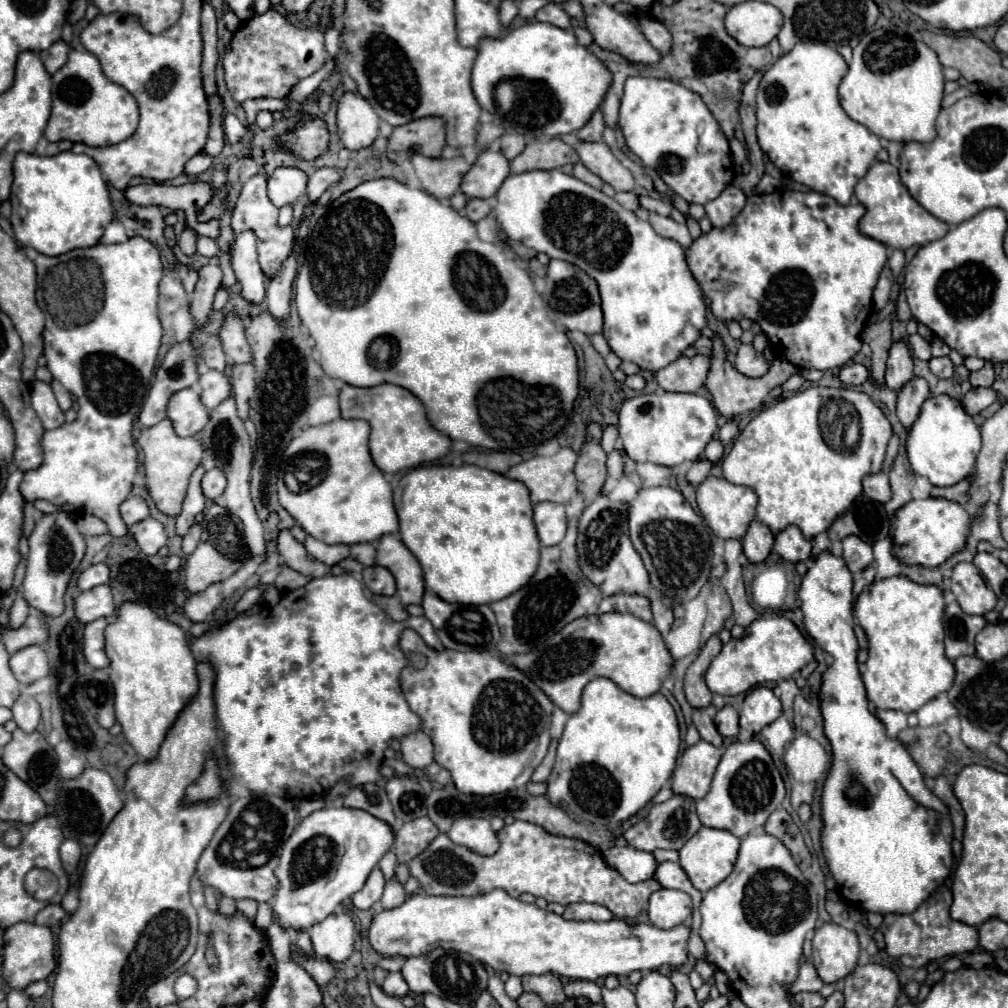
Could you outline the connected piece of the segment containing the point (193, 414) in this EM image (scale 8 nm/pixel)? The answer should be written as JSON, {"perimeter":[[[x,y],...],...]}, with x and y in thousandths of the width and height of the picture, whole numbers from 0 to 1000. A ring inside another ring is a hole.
{"perimeter":[[[183,385],[175,389],[165,405],[167,415],[177,433],[192,433],[206,419],[206,407],[200,403],[196,391],[190,385]]]}

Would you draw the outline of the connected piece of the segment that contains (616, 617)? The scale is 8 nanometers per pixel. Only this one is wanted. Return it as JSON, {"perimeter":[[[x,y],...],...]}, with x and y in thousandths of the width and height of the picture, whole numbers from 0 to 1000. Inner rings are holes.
{"perimeter":[[[615,607],[573,613],[560,621],[552,631],[544,633],[538,643],[508,651],[504,657],[526,671],[546,690],[546,694],[563,708],[569,708],[575,702],[579,681],[593,671],[609,675],[627,690],[643,692],[655,685],[657,677],[669,663],[669,653],[653,623],[627,609]]]}

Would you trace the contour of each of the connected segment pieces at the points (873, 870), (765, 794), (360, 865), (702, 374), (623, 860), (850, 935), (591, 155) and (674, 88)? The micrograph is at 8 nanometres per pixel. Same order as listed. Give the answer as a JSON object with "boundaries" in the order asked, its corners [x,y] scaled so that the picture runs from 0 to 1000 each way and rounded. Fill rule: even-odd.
{"boundaries":[[[[813,548],[798,569],[792,591],[802,629],[827,653],[815,673],[817,726],[825,736],[827,746],[827,758],[815,786],[815,843],[821,861],[829,871],[835,893],[841,897],[871,907],[907,905],[938,873],[944,861],[944,817],[940,801],[919,781],[918,771],[903,752],[901,744],[891,734],[879,732],[875,716],[861,704],[861,694],[849,657],[851,639],[845,625],[845,569],[837,560],[837,554],[827,552],[825,548]]],[[[752,734],[726,736],[710,762],[704,786],[690,796],[690,804],[698,819],[722,823],[728,829],[738,831],[742,825],[758,819],[762,810],[776,798],[778,790],[780,782],[776,770],[760,742]]],[[[327,800],[310,806],[308,810],[298,813],[292,827],[282,835],[278,859],[274,861],[276,885],[272,897],[272,913],[292,923],[302,923],[321,913],[325,907],[333,905],[333,901],[339,897],[341,891],[347,891],[363,877],[363,871],[367,869],[369,861],[389,841],[389,835],[391,835],[389,819],[381,817],[381,813],[373,813],[373,810],[369,810],[367,806],[343,800],[337,802]]],[[[690,351],[688,355],[673,355],[651,369],[653,381],[663,389],[690,389],[704,367],[704,355]]],[[[605,839],[597,845],[603,859],[613,863],[623,875],[645,873],[651,863],[651,853],[645,845],[631,843],[627,839]]],[[[817,915],[810,921],[806,931],[806,956],[817,974],[831,974],[841,968],[851,954],[851,946],[853,937],[849,925],[827,915]]],[[[575,141],[571,145],[571,151],[575,155],[575,161],[585,171],[589,171],[599,181],[603,181],[611,190],[629,188],[631,181],[629,181],[625,169],[621,169],[611,159],[611,155],[607,153],[607,149],[599,141]]],[[[625,75],[619,83],[619,95],[615,99],[615,119],[613,119],[621,145],[643,165],[655,171],[657,179],[681,200],[700,202],[708,198],[726,179],[728,179],[728,163],[722,147],[722,137],[714,131],[714,123],[710,117],[698,107],[698,101],[690,91],[683,91],[683,87],[659,79],[659,77],[639,77]]]]}

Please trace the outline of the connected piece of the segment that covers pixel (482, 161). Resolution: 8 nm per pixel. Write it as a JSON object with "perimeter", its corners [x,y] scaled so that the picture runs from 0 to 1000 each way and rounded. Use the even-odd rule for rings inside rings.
{"perimeter":[[[482,147],[458,179],[458,190],[464,196],[486,196],[504,175],[504,157],[496,149]]]}

